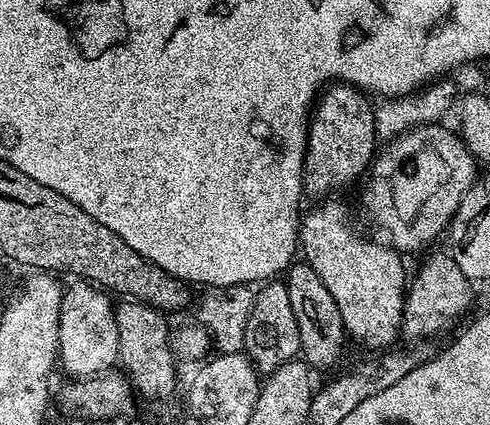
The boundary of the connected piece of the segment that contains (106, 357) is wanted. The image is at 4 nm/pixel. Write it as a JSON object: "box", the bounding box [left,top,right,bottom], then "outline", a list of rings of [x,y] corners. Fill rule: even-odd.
{"box":[58,282,118,378],"outline":[[[74,282],[62,293],[58,327],[58,360],[70,378],[85,378],[107,372],[118,360],[115,305],[103,289],[89,282]]]}

